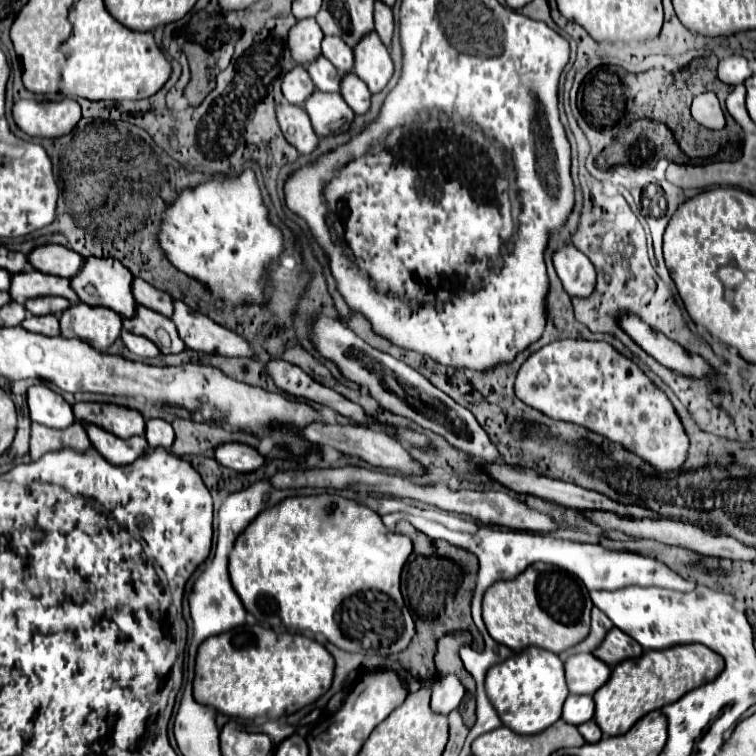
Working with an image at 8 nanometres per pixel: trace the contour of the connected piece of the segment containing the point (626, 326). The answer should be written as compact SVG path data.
M623 315L621 327L635 339L635 343L639 343L649 355L653 355L665 367L697 379L709 375L709 365L699 355L689 355L681 345L653 331L647 323L641 323L641 319L637 319L635 315Z

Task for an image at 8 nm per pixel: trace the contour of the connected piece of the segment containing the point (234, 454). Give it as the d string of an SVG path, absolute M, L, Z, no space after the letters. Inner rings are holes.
M221 443L213 451L213 459L217 463L221 463L223 467L229 467L229 469L241 471L241 473L255 471L265 463L263 455L259 455L257 449L243 445L243 443Z

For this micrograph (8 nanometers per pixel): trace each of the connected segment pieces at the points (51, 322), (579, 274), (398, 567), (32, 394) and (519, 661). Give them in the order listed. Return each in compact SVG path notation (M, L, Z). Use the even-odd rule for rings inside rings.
M49 313L49 315L27 315L23 321L21 321L21 327L31 331L31 333L41 333L41 335L59 335L59 319L57 315Z
M573 245L559 249L553 255L553 263L557 275L571 297L589 297L595 289L595 267L593 263L581 255Z
M339 495L289 497L261 511L237 537L229 555L229 575L245 609L263 627L271 627L271 619L279 617L287 629L321 633L343 651L387 657L401 653L415 635L415 623L401 595L401 571L412 551L409 537L389 531L381 517L361 503Z
M37 383L27 389L31 419L47 427L69 427L75 421L71 405L53 389Z
M537 647L523 649L507 661L493 665L487 673L485 689L503 725L519 735L535 735L561 719L561 709L569 695L563 661L555 653Z

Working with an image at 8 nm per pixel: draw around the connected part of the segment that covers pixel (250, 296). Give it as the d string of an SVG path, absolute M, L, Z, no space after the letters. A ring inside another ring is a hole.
M245 169L237 179L209 179L193 191L181 193L163 215L163 225L159 233L161 249L167 259L185 275L197 277L207 289L223 301L231 301L235 305L263 305L267 299L263 297L265 285L265 265L275 259L283 249L283 235L277 227L273 227L267 219L267 209L261 201L259 187L255 183L255 173Z

